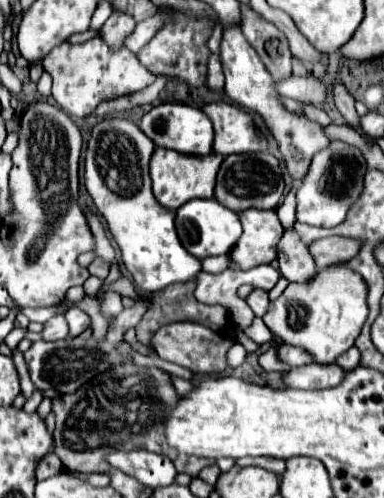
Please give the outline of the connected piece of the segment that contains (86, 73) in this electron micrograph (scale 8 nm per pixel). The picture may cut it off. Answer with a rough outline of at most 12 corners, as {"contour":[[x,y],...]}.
{"contour":[[62,43],[44,57],[70,117],[154,83],[128,49]]}

